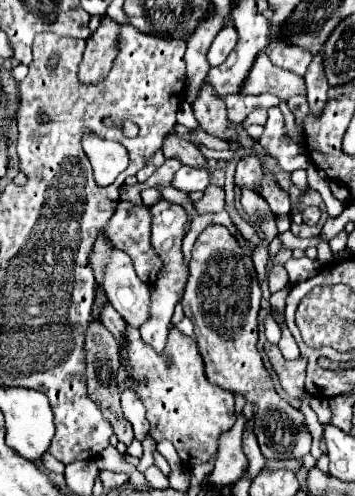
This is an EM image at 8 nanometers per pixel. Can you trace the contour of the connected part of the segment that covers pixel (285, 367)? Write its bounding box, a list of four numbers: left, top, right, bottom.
[265,344,307,398]

